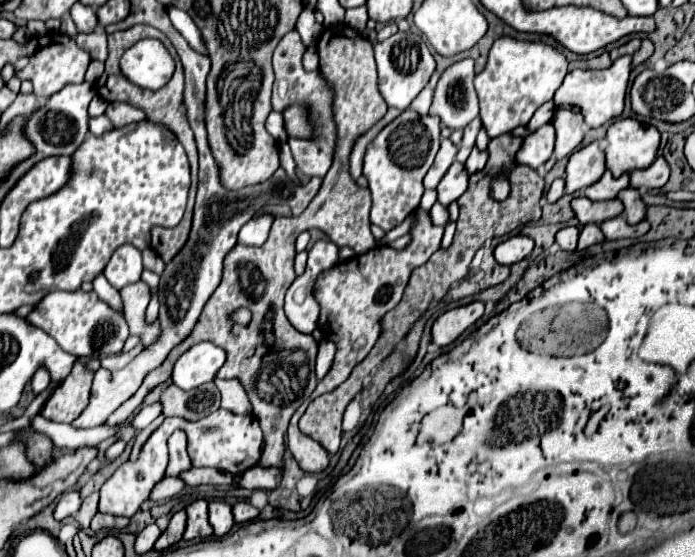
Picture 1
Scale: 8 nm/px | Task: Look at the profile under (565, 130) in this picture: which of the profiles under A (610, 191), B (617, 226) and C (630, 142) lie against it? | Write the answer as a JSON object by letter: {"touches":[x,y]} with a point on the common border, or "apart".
{"A":"apart","B":"apart","C":"apart"}

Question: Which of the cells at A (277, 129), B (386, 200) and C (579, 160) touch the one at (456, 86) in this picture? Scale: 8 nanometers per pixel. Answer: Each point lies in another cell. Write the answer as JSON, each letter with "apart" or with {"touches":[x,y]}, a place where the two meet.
{"A":"apart","B":{"touches":[437,118]},"C":"apart"}

